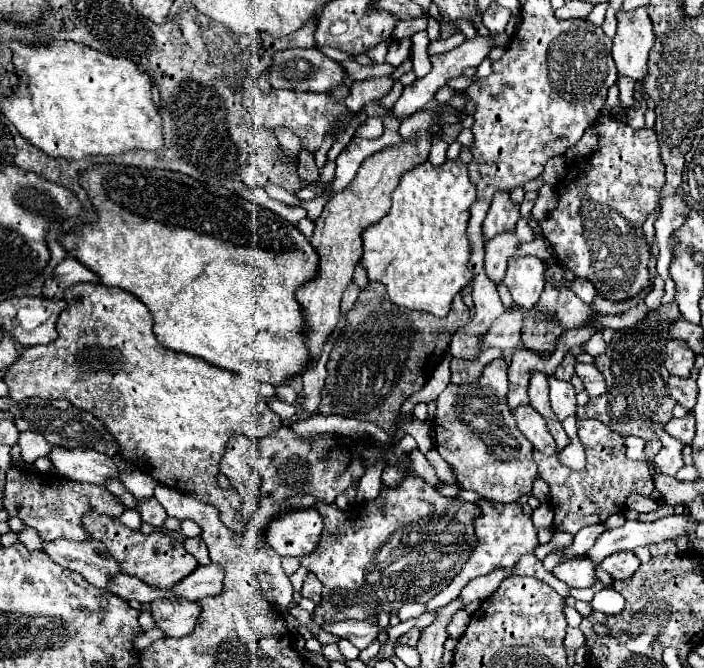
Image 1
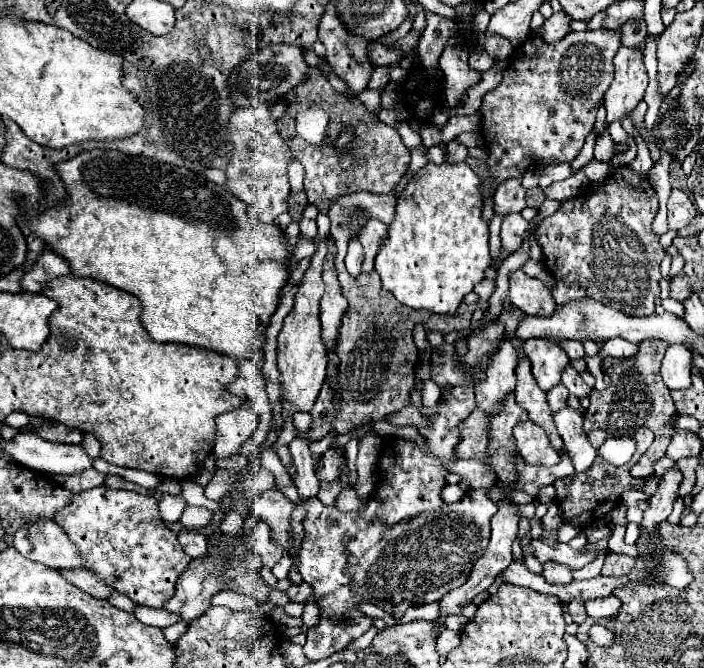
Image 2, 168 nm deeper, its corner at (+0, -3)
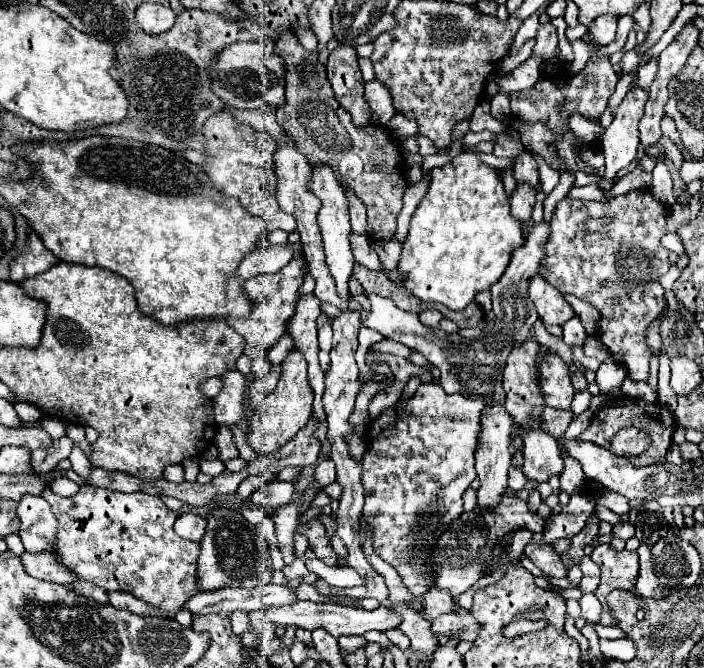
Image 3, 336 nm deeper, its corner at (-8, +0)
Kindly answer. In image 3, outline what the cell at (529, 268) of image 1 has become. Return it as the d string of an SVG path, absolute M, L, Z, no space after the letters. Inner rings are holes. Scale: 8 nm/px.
M534 276L528 286L528 294L540 314L544 324L564 324L574 316L572 306L564 300L564 296L542 276Z

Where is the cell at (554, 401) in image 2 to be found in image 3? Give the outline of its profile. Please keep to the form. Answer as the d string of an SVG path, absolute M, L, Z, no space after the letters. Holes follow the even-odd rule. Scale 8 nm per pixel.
M546 408L544 410L544 424L542 430L546 430L548 434L552 434L554 438L562 438L568 430L568 424L572 420L572 410L552 410Z

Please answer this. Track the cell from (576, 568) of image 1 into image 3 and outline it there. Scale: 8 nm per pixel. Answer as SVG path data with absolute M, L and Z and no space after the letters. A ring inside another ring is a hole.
M532 540L526 548L524 554L550 578L566 578L566 566L562 558L554 552L554 548L542 540Z

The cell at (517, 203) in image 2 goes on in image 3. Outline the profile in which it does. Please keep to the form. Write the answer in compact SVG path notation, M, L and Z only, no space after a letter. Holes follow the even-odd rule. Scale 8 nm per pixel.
M522 152L518 158L516 158L516 164L514 164L514 178L516 182L528 182L530 186L534 186L534 190L538 190L540 186L540 180L538 180L538 164L536 160L532 158L530 152Z

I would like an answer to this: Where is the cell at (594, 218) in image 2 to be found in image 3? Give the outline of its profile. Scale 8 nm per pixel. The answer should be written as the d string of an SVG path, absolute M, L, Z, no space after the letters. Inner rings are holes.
M632 190L624 196L616 196L608 202L584 202L564 198L556 206L556 214L550 222L550 238L546 242L546 256L542 266L548 268L546 280L556 286L562 294L574 294L580 300L592 304L600 312L600 330L598 336L602 344L610 350L612 358L622 362L628 370L628 376L638 382L648 378L648 360L650 352L644 342L646 328L652 320L660 316L664 308L664 288L660 286L660 276L670 270L670 252L660 244L660 238L666 234L666 216L668 208L650 192L650 190ZM588 218L610 218L608 226L602 226L598 232L588 232Z

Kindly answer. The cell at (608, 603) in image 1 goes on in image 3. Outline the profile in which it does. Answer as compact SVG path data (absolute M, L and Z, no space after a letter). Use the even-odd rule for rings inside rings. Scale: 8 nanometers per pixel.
M584 594L580 600L580 608L582 608L582 618L590 624L600 620L602 614L602 604L598 602L598 598L594 594Z

